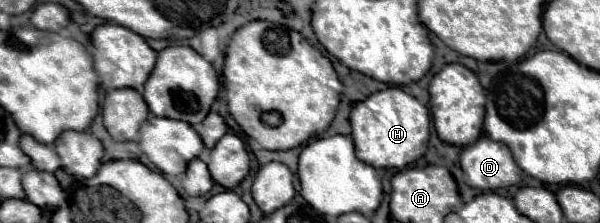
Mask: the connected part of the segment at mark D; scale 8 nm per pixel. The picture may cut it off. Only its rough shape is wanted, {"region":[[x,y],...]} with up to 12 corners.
{"region":[[489,136],[463,148],[465,182],[477,190],[521,180],[511,150]]}

